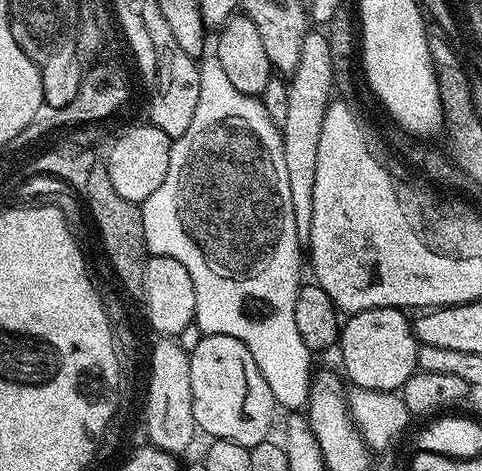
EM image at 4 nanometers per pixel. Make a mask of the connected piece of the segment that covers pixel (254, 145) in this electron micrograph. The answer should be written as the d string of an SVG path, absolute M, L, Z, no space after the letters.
M218 67L200 68L199 78L201 79L201 95L197 103L197 112L193 114L193 123L189 123L189 131L185 135L174 138L171 143L171 154L169 155L169 171L165 171L165 183L149 195L149 199L141 202L143 221L145 227L145 243L148 254L152 257L168 257L177 259L185 271L189 271L189 279L193 279L193 295L197 295L197 307L195 308L194 324L198 325L201 332L206 335L233 335L233 339L241 339L245 347L253 355L253 363L265 375L265 383L269 383L269 391L273 391L273 399L280 410L299 411L306 406L307 396L311 394L311 359L313 352L301 341L300 332L297 331L296 320L294 319L294 308L301 279L299 279L299 268L304 268L305 253L301 248L301 242L297 235L297 223L293 220L293 202L289 196L289 178L285 168L285 147L283 146L283 135L280 126L269 119L269 111L263 106L259 97L241 95L229 83L225 71Z

